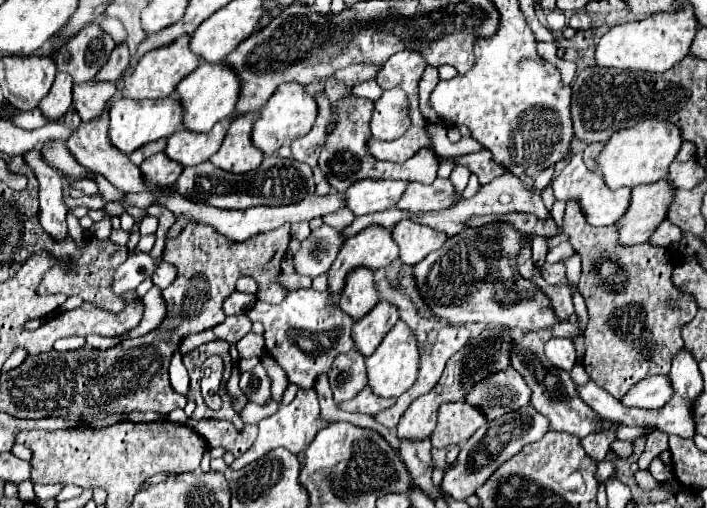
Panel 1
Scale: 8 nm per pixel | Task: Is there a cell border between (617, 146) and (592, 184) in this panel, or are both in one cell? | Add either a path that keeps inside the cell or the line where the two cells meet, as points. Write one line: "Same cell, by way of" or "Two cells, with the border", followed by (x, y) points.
Two cells, with the border (598, 171), (599, 174), (602, 176), (602, 179), (605, 181), (606, 187), (610, 188), (612, 191), (618, 190), (622, 187), (632, 189)

